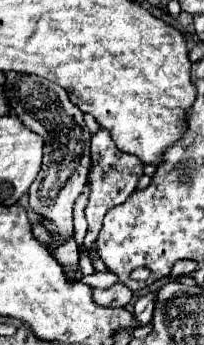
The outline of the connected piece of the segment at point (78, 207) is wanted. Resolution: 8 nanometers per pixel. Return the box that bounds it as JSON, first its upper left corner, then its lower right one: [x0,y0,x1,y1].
[74,188,90,251]

